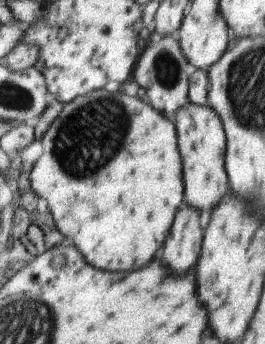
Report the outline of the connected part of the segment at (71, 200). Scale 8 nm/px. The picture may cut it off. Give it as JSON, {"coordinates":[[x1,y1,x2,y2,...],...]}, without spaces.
{"coordinates":[[100,89,91,92,87,96,81,96,69,104,64,104,63,112,51,124,47,134,43,136,41,144,43,147,42,154,35,162,30,176,32,191,37,197,44,198,46,201,49,200,48,209,53,212,54,220,57,220,57,229,66,238,75,238,75,244,77,244,75,247,80,252,83,252,87,256,87,260,91,260,91,264,95,264,97,268,115,270,115,272,121,272,121,270,131,272,131,270,139,270,145,264,149,264,157,256,161,246,165,244,165,240,169,236,169,230,171,230,171,226,175,222,175,214,181,208,181,204,185,202,185,194,183,194,185,192,183,160,181,160,176,124,150,105,149,102,141,100,141,98,127,96,121,89,113,93,109,93,109,90]]}

